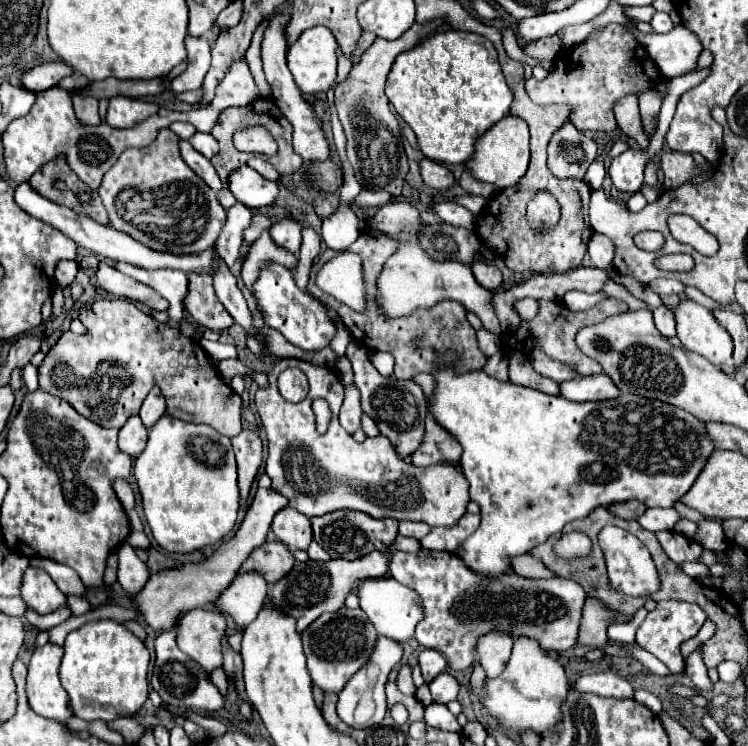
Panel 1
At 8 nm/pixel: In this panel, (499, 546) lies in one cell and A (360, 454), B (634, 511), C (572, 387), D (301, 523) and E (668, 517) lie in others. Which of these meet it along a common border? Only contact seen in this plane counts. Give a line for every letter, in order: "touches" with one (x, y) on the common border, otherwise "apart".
A: touches (466, 480)
B: touches (629, 500)
C: touches (587, 401)
D: apart
E: touches (659, 507)

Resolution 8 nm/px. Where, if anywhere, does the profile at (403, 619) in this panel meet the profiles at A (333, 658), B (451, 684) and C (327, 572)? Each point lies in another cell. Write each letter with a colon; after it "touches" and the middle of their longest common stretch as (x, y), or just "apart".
A: touches (369, 619)
B: apart
C: touches (370, 578)

